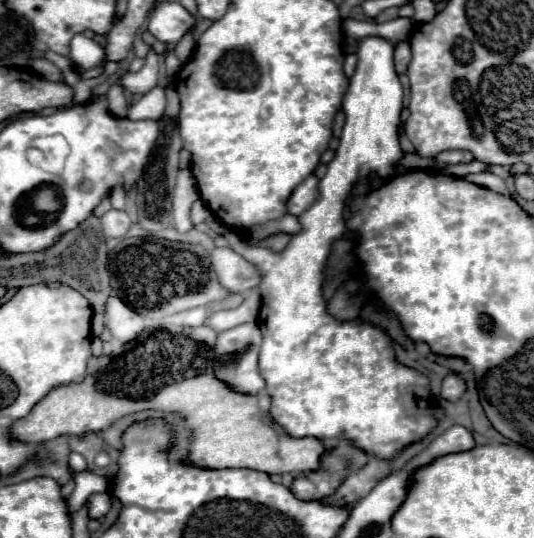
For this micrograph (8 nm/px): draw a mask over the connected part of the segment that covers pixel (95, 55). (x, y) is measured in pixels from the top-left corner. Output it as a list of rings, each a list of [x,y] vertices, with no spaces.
[[[76,34],[70,42],[70,60],[76,66],[78,74],[84,74],[90,68],[96,68],[106,62],[106,50],[96,40]]]

